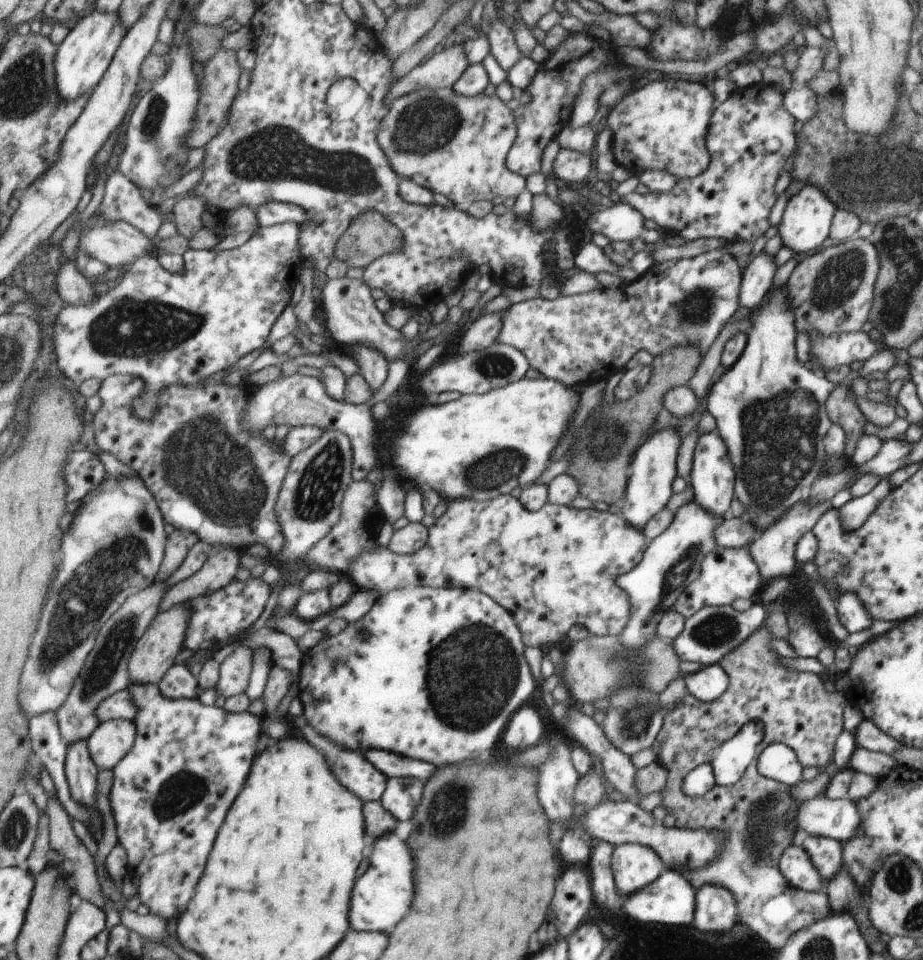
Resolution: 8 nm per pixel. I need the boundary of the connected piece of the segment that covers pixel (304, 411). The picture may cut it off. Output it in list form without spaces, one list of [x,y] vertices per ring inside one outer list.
[[[398,358],[396,362],[388,362],[388,378],[386,382],[374,392],[374,400],[370,404],[354,405],[350,401],[338,402],[328,394],[326,386],[317,377],[307,376],[296,372],[289,377],[278,376],[277,379],[257,388],[256,396],[250,400],[242,426],[246,432],[256,436],[264,434],[270,426],[292,426],[293,428],[312,425],[322,426],[326,430],[344,432],[352,438],[354,448],[354,478],[356,481],[365,480],[366,474],[376,466],[378,460],[378,440],[376,432],[380,432],[381,425],[372,414],[372,406],[376,402],[387,401],[396,394],[397,388],[404,383],[406,373],[411,365]]]

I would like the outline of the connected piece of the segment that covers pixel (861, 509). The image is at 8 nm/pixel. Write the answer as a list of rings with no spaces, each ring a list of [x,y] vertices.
[[[887,475],[868,494],[849,500],[842,508],[838,509],[838,516],[842,518],[842,528],[846,528],[846,532],[858,530],[868,520],[868,516],[878,508],[878,504],[890,494],[892,489],[890,476]]]

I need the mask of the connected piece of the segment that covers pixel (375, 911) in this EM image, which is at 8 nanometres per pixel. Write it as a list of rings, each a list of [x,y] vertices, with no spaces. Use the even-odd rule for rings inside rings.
[[[395,831],[376,840],[374,852],[370,856],[370,866],[362,876],[362,880],[358,880],[358,892],[354,894],[354,916],[352,916],[354,930],[388,932],[410,910],[410,902],[414,896],[412,856],[406,842],[402,842]]]

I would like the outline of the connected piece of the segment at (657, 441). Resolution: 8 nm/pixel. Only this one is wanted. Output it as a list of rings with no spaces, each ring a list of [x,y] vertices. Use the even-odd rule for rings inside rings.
[[[670,426],[661,430],[655,430],[648,442],[638,448],[637,456],[633,460],[633,474],[630,475],[630,484],[626,488],[622,504],[622,516],[626,524],[643,532],[644,526],[654,514],[658,514],[658,508],[664,508],[672,490],[670,484],[677,479],[676,460],[678,450],[682,445],[682,439],[678,430],[674,432]]]

